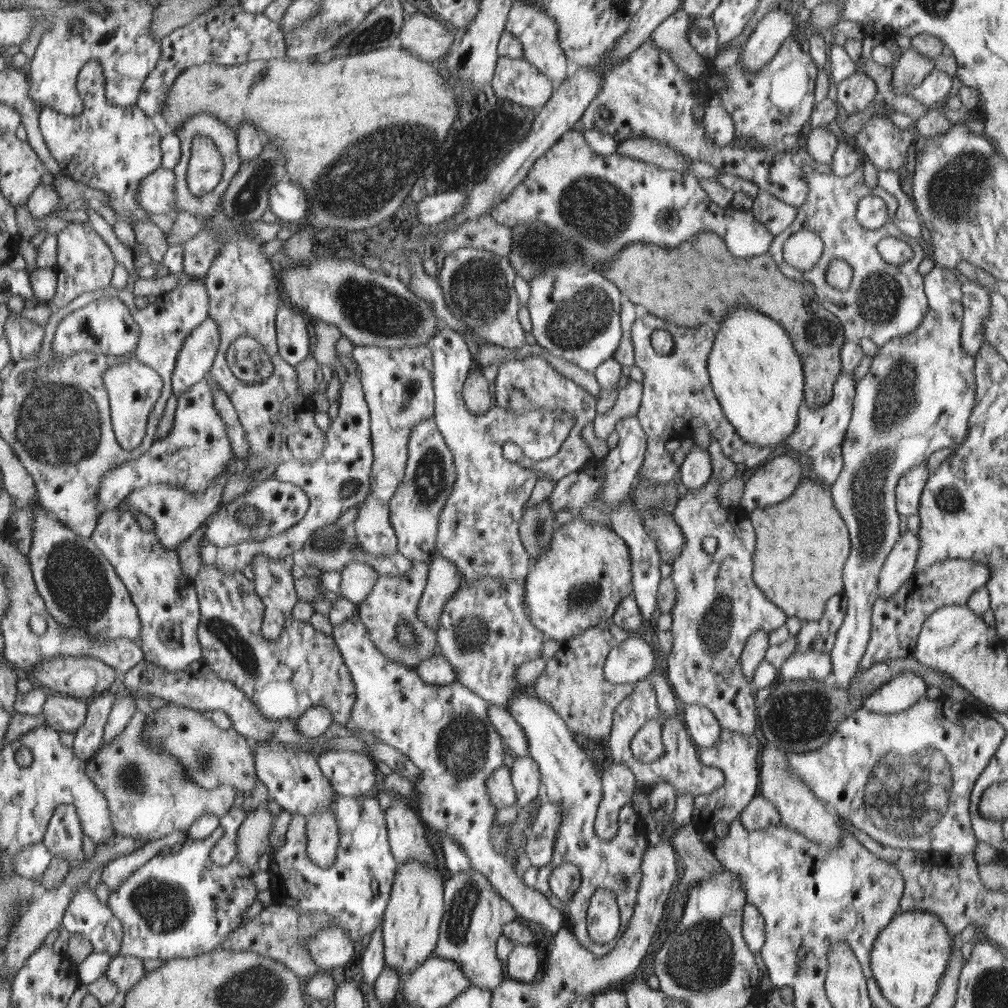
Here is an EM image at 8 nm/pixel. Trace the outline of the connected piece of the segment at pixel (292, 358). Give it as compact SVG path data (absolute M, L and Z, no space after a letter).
M280 304L275 320L279 355L288 364L297 365L310 354L310 334L307 316Z

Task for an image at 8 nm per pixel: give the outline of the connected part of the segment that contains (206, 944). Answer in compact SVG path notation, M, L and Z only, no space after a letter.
M219 826L204 840L188 837L177 854L158 853L147 864L132 872L116 890L109 894L107 905L122 921L124 938L118 954L92 952L82 962L77 963L77 976L82 984L88 985L104 975L116 955L130 955L143 959L195 957L200 953L220 948L220 943L224 943L224 939L232 935L234 926L248 922L248 920L243 922L242 913L254 902L254 896L258 893L252 884L254 872L239 863L221 866L211 860L212 850L223 836L224 828Z

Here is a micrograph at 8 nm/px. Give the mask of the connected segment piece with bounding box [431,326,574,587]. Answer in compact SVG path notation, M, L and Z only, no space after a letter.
M440 327L432 337L431 348L434 352L431 380L435 388L435 423L454 454L456 466L456 483L436 532L436 554L458 565L462 573L460 587L474 583L482 575L523 580L531 559L520 540L519 527L524 504L541 474L504 458L502 444L507 440L515 442L533 461L550 458L568 438L574 426L574 415L544 409L514 413L500 407L490 408L490 416L470 412L464 404L463 385L474 361L464 337L455 329Z

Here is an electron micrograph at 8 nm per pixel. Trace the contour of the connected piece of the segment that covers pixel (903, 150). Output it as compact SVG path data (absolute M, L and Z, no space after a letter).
M872 116L872 120L853 138L853 143L864 151L866 160L871 161L876 170L898 171L898 174L900 168L905 166L908 146L912 142L917 142L912 130L898 130L884 116Z

